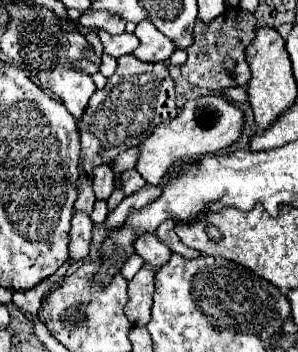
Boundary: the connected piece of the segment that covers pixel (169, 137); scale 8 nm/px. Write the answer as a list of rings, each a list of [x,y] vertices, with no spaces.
[[[217,94],[193,98],[183,106],[177,118],[169,122],[161,122],[153,130],[153,134],[141,144],[137,170],[147,180],[147,184],[161,186],[161,180],[173,166],[183,164],[183,162],[197,162],[205,154],[213,154],[217,150],[223,150],[235,144],[241,138],[243,126],[245,126],[243,110],[231,104],[227,98],[217,96]]]

